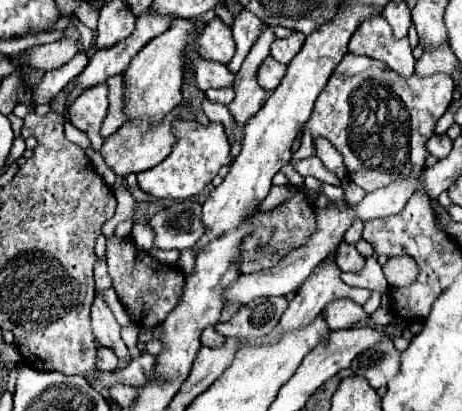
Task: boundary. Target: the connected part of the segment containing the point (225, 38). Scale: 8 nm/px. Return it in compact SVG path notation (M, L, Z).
M219 17L209 21L197 39L197 53L205 59L213 59L227 65L235 53L231 27L225 25Z

